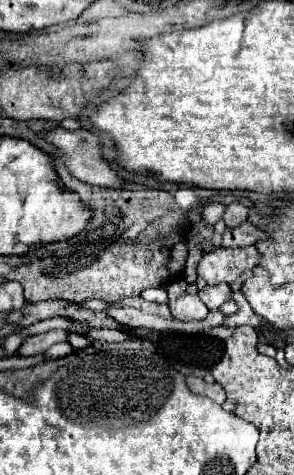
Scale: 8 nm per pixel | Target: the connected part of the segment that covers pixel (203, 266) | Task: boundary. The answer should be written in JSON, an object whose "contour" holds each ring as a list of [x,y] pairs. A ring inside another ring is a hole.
{"contour":[[[217,247],[205,253],[197,265],[197,273],[207,281],[207,285],[231,283],[251,271],[259,263],[259,251],[255,247],[225,249]]]}

